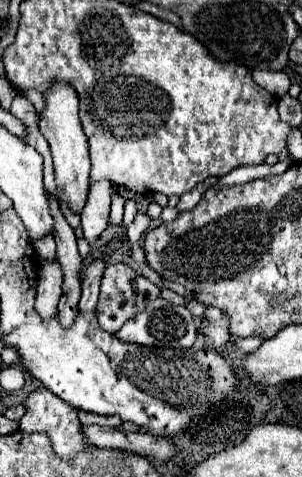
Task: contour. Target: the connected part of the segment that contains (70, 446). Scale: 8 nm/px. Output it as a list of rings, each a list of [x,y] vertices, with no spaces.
[[[40,389],[40,391],[32,393],[28,397],[28,401],[24,403],[24,407],[26,407],[26,415],[20,419],[20,429],[28,431],[28,433],[40,433],[40,431],[48,433],[48,437],[52,439],[52,447],[54,447],[56,455],[70,457],[72,453],[88,447],[88,441],[80,431],[80,421],[78,421],[76,409],[70,407],[68,403],[64,403],[60,397],[56,397],[48,389]]]

